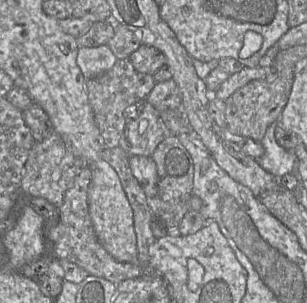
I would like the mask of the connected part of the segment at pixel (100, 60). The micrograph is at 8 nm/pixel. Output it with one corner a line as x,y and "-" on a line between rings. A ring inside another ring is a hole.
108,45
98,47
80,47
76,58
86,80
109,71
117,61

